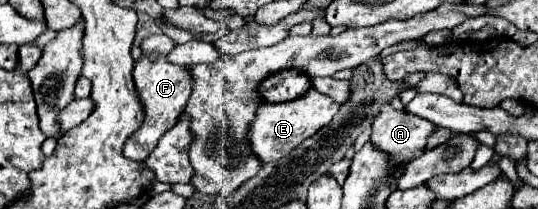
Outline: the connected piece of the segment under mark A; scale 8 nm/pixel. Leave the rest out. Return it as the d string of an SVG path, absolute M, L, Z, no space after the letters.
M384 103L382 111L372 123L370 141L384 149L392 161L406 165L420 155L426 145L426 137L434 133L434 125L408 111L396 111L390 103Z

